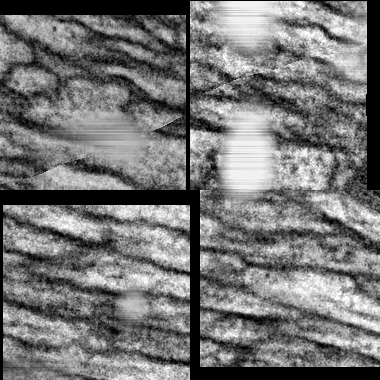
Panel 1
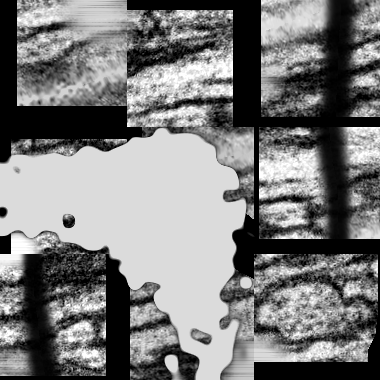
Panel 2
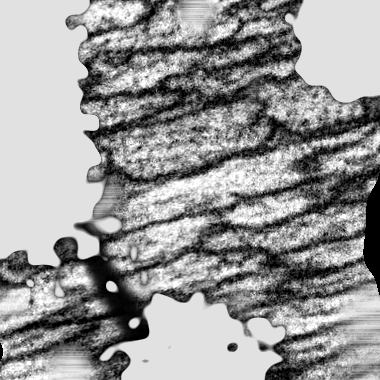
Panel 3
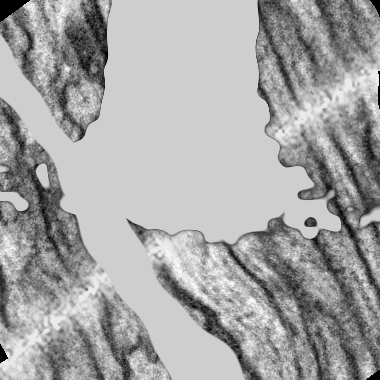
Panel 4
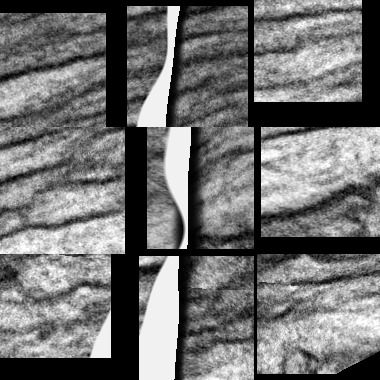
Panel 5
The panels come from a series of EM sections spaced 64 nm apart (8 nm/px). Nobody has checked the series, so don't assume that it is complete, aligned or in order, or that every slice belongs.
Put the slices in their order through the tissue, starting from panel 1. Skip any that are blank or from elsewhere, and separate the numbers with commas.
1, 3, 5, 4, 2

